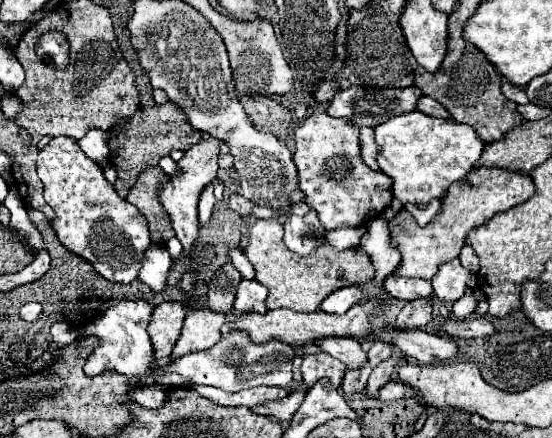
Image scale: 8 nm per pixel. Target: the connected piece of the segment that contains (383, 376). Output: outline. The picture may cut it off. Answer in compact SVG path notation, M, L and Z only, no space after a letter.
M393 350L393 356L389 358L389 360L385 360L385 362L381 362L379 366L375 366L375 370L371 372L371 376L369 376L369 382L367 382L367 388L365 388L365 394L369 396L369 398L377 398L377 394L379 394L379 390L391 380L391 376L393 376L393 370L395 370L395 364L397 364L397 360L401 358L401 350Z

